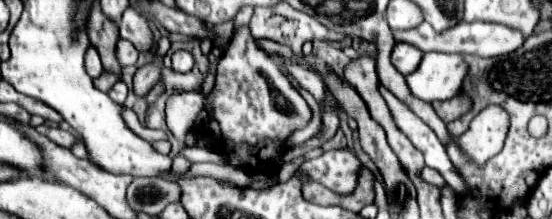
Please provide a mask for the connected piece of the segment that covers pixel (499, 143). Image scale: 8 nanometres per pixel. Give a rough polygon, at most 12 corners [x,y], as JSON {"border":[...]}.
{"border":[[486,106],[456,142],[476,164],[502,150],[508,114]]}

